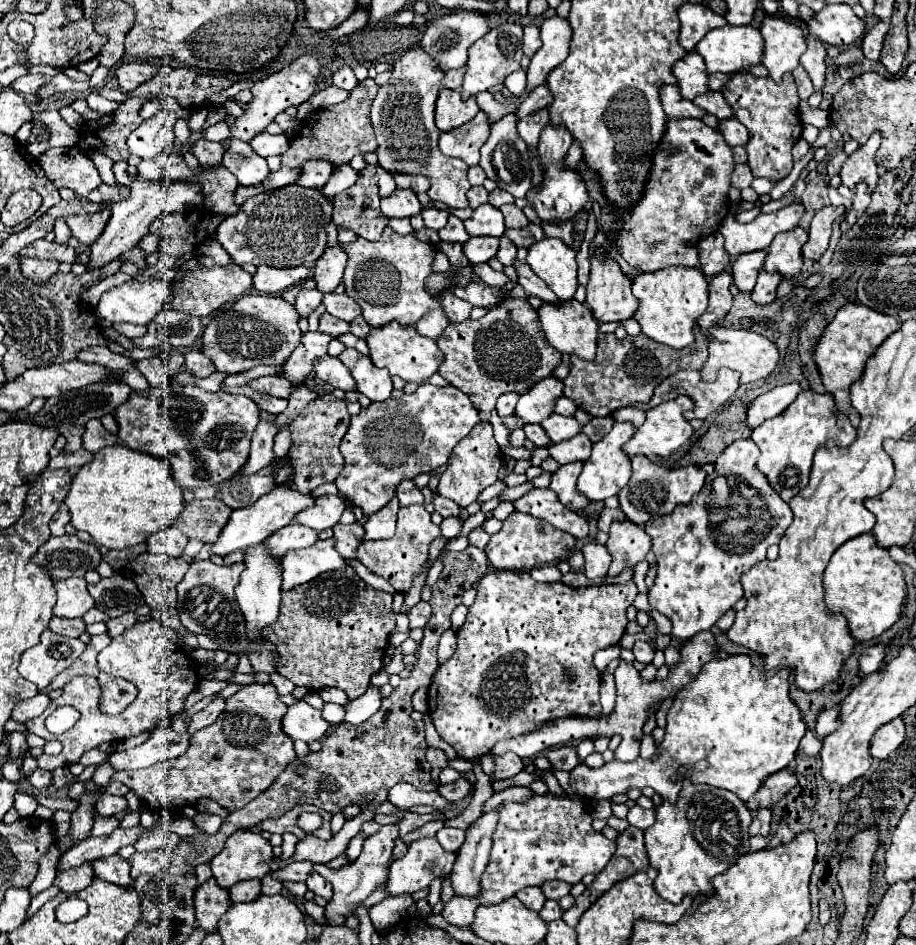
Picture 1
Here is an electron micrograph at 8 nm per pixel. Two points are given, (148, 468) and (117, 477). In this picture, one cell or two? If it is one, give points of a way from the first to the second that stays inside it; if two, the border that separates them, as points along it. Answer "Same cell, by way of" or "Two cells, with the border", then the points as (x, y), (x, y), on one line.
Same cell, by way of (136, 473)

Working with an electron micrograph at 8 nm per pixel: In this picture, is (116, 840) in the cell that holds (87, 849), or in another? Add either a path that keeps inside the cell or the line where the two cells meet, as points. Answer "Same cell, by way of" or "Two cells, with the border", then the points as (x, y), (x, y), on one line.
Same cell, by way of (100, 845)

